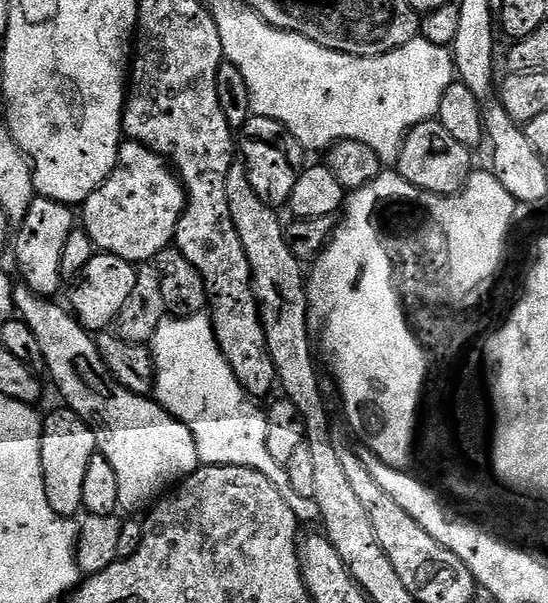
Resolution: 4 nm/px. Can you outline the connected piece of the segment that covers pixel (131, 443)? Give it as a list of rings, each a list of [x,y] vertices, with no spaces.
[[[25,285],[17,288],[17,310],[23,321],[36,333],[40,345],[44,345],[46,371],[54,378],[54,383],[62,394],[61,402],[71,411],[75,411],[95,431],[98,435],[100,454],[108,457],[112,469],[116,469],[116,481],[120,485],[119,508],[123,512],[130,511],[126,513],[134,513],[137,507],[149,508],[171,488],[198,470],[200,462],[193,433],[175,415],[171,415],[161,403],[124,389],[124,385],[120,385],[120,381],[112,377],[108,365],[104,365],[104,357],[100,353],[95,336],[87,331],[63,304],[62,308],[60,304],[54,302],[58,301],[51,301],[34,291],[29,291]]]

